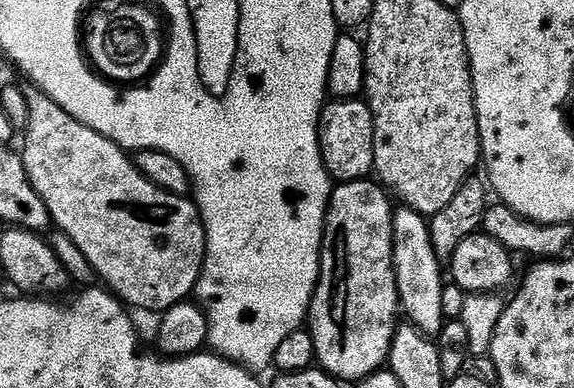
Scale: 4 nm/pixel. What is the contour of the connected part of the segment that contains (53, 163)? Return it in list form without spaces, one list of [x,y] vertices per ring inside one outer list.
[[[33,83],[27,84],[25,90],[30,118],[24,130],[26,146],[21,146],[20,152],[24,167],[28,171],[28,179],[32,183],[34,190],[40,195],[40,199],[44,199],[44,203],[50,212],[51,222],[61,232],[66,233],[68,239],[72,239],[72,243],[76,243],[76,247],[80,247],[80,251],[84,251],[84,259],[88,259],[88,263],[94,268],[97,280],[109,292],[113,293],[119,301],[129,306],[131,310],[147,309],[150,313],[161,315],[166,310],[171,309],[176,303],[187,300],[197,290],[200,271],[206,258],[206,229],[202,226],[202,216],[198,213],[198,206],[194,204],[190,197],[172,195],[168,191],[156,187],[156,183],[149,181],[138,170],[137,164],[132,160],[131,154],[127,150],[121,149],[119,145],[112,143],[112,139],[108,139],[104,135],[92,131],[92,127],[88,127],[84,123],[77,121],[72,115],[68,115],[68,111],[64,111],[64,107],[57,105],[37,85]]]

